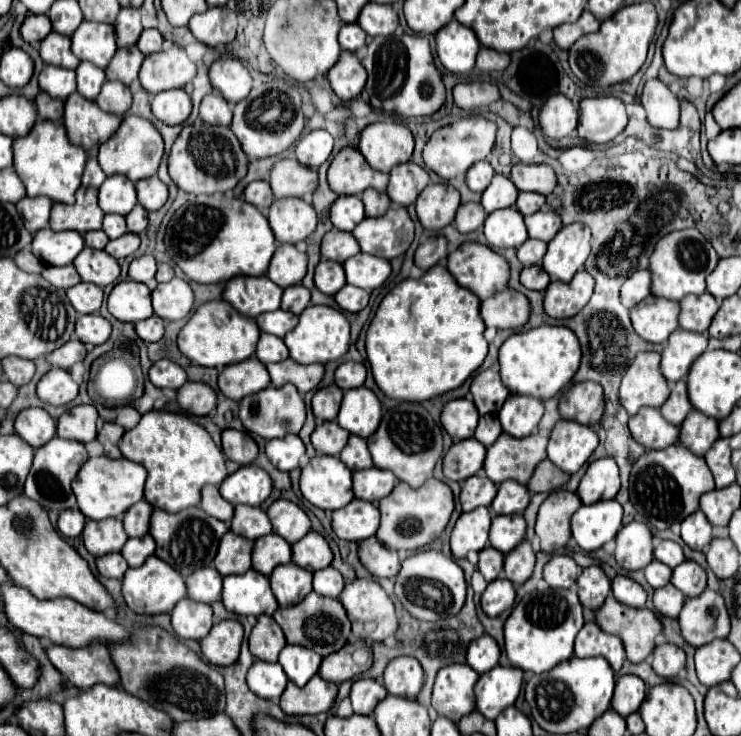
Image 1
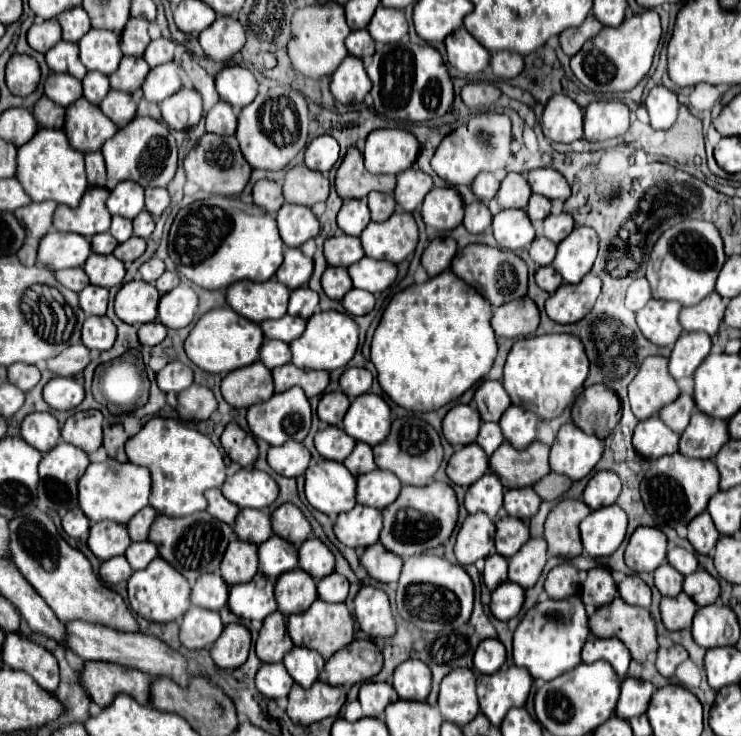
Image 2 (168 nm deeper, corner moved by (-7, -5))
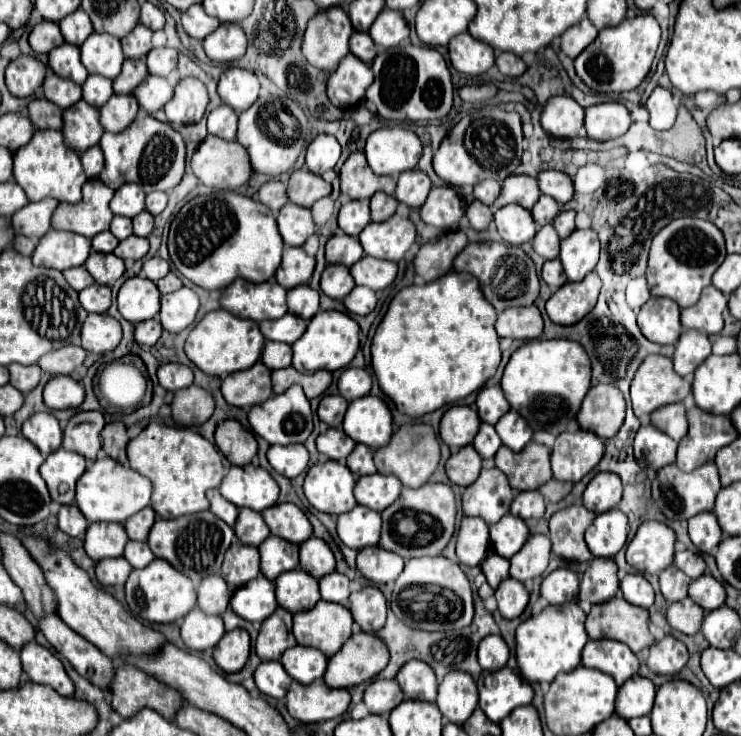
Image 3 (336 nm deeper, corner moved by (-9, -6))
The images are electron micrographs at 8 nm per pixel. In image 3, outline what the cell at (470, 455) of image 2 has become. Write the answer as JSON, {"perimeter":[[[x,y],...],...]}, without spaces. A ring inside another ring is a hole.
{"perimeter":[[[471,445],[455,451],[447,461],[447,477],[451,479],[451,483],[461,487],[471,485],[479,477],[479,471],[481,471],[481,457]]]}

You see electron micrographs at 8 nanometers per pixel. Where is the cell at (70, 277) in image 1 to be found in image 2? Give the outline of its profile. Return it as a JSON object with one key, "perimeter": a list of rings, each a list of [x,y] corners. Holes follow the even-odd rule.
{"perimeter":[[[67,268],[67,270],[57,270],[55,272],[57,282],[67,286],[73,292],[81,292],[85,286],[89,286],[89,278],[83,268]]]}

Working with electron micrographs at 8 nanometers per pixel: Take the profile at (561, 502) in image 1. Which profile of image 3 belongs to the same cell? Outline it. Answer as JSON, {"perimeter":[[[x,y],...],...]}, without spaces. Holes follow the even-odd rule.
{"perimeter":[[[581,503],[557,511],[549,519],[549,537],[553,543],[553,553],[565,561],[579,561],[579,563],[589,561],[591,551],[585,545],[583,533],[593,519],[595,513],[587,511]]]}

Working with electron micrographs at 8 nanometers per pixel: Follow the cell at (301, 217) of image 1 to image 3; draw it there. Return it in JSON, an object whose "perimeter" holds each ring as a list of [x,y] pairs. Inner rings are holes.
{"perimeter":[[[295,203],[283,205],[277,217],[277,225],[285,245],[293,247],[301,247],[307,241],[307,237],[311,237],[317,231],[317,225],[311,219],[311,211]]]}

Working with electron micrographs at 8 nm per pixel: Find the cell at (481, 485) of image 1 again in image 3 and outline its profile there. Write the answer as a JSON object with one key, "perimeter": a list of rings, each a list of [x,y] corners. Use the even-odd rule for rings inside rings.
{"perimeter":[[[491,467],[491,469],[481,469],[481,475],[477,477],[475,483],[471,483],[465,493],[461,495],[461,509],[467,517],[481,517],[485,523],[495,523],[499,521],[503,515],[509,513],[509,505],[511,505],[511,499],[515,497],[513,489],[509,487],[509,481],[507,477],[503,475],[503,471],[499,471],[497,467]]]}

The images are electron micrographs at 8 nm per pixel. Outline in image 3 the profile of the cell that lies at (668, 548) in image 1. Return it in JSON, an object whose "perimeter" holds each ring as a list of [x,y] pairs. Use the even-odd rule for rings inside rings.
{"perimeter":[[[683,551],[683,553],[675,553],[675,565],[685,573],[689,575],[691,579],[697,579],[703,575],[705,571],[705,561],[699,553],[693,553],[693,551]]]}

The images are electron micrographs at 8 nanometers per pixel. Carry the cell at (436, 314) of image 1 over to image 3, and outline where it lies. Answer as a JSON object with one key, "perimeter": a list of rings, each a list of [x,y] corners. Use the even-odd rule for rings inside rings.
{"perimeter":[[[449,271],[441,279],[431,281],[423,287],[411,285],[401,289],[389,303],[389,309],[379,323],[371,345],[371,365],[381,391],[395,403],[399,413],[421,417],[481,389],[495,375],[501,363],[499,337],[493,329],[495,319],[497,311],[483,297],[479,281],[467,273],[459,275],[457,271]]]}

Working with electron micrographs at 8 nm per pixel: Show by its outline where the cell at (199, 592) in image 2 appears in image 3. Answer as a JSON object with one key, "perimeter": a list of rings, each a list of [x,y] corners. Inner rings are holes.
{"perimeter":[[[209,575],[197,587],[197,605],[205,615],[223,615],[229,607],[229,587],[221,575]]]}

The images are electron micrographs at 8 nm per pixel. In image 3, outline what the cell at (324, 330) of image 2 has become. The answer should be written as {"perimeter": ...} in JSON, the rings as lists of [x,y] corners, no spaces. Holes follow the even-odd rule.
{"perimeter":[[[319,311],[307,325],[307,331],[293,343],[293,367],[303,371],[335,371],[351,363],[359,349],[359,325],[347,313],[341,311]]]}

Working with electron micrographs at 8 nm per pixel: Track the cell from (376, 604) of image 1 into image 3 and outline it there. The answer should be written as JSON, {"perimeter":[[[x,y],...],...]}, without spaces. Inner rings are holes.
{"perimeter":[[[369,585],[357,593],[351,593],[349,611],[351,611],[355,623],[361,627],[361,631],[377,633],[385,625],[387,601],[377,587]]]}

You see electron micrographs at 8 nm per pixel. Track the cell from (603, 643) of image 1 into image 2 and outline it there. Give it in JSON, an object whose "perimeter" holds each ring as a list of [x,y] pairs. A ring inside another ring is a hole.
{"perimeter":[[[591,634],[583,646],[583,662],[591,664],[597,660],[605,660],[613,666],[613,670],[617,672],[619,678],[625,678],[629,662],[631,662],[631,654],[625,648],[625,644],[617,638],[597,638],[595,634]]]}

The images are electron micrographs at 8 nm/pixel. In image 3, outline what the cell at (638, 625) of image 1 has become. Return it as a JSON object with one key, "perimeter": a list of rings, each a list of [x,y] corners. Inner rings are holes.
{"perimeter":[[[615,597],[607,603],[593,605],[587,615],[585,629],[587,629],[589,639],[615,639],[615,641],[625,643],[633,653],[641,653],[655,641],[653,635],[649,633],[649,611],[627,603],[623,597]]]}

